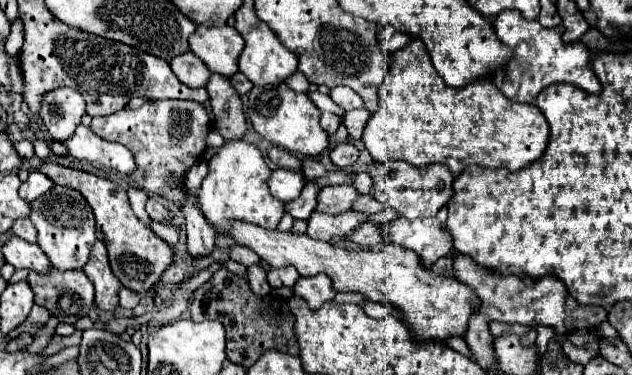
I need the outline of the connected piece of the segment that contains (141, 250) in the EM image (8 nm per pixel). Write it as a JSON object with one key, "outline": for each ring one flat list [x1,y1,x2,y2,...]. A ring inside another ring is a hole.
{"outline":[[49,161,39,163,35,169,45,173,57,185,65,185,65,187,77,189,87,199,87,203,91,205,91,209,95,213,95,219,97,219,97,235,107,245,111,269,113,269,115,277,121,281,121,285,127,287,127,289,137,291,139,295,143,295,149,289,153,289,153,285,159,281,161,273,173,263,173,249,161,237,157,237,133,213,133,209,129,205,129,199,127,199,125,187,121,187,121,185,109,181,109,179,97,177,93,173,69,169,69,167,63,167,63,165,49,163]]}

